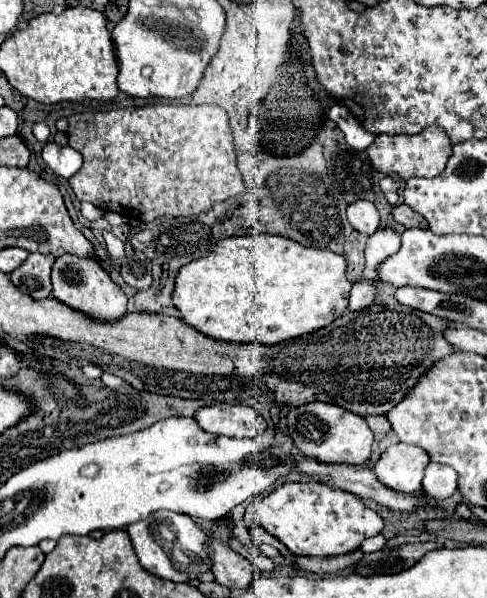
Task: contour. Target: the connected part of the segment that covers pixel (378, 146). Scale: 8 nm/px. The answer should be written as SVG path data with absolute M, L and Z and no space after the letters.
M430 127L418 135L378 135L374 143L366 149L366 153L378 171L382 171L384 175L398 175L406 181L410 177L438 177L446 167L452 145L442 129Z

